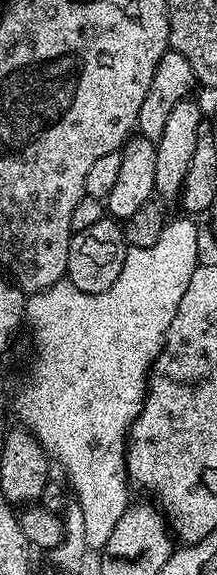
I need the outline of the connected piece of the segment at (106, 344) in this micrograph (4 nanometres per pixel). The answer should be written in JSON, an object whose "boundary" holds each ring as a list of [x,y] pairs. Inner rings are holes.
{"boundary":[[[181,216],[175,220],[167,221],[164,232],[160,232],[160,240],[152,244],[152,248],[129,247],[126,252],[126,268],[124,274],[118,278],[118,284],[108,288],[103,294],[85,294],[80,292],[68,280],[52,284],[47,290],[41,290],[29,295],[26,299],[26,317],[28,330],[34,333],[34,367],[30,370],[30,383],[18,394],[18,414],[22,417],[21,425],[36,436],[36,440],[46,449],[55,463],[62,462],[66,474],[70,477],[69,489],[76,493],[76,501],[81,511],[86,513],[87,544],[96,544],[96,552],[101,551],[108,544],[108,536],[112,536],[112,528],[116,528],[116,520],[124,516],[127,506],[131,505],[130,490],[132,483],[126,477],[126,435],[130,432],[130,425],[142,411],[146,399],[146,379],[150,377],[150,366],[160,356],[164,348],[164,340],[168,332],[168,324],[172,324],[172,316],[176,316],[176,308],[180,308],[180,299],[184,292],[188,292],[188,280],[192,280],[192,272],[200,265],[198,258],[198,226],[193,217]]]}

